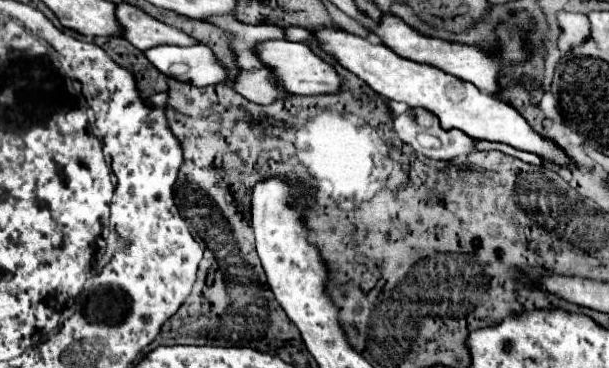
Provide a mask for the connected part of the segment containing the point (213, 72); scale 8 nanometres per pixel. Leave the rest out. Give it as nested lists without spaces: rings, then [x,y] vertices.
[[[159,44],[143,52],[145,58],[165,76],[179,82],[189,82],[191,86],[209,86],[225,80],[225,68],[215,60],[213,52],[203,46],[173,46]]]

